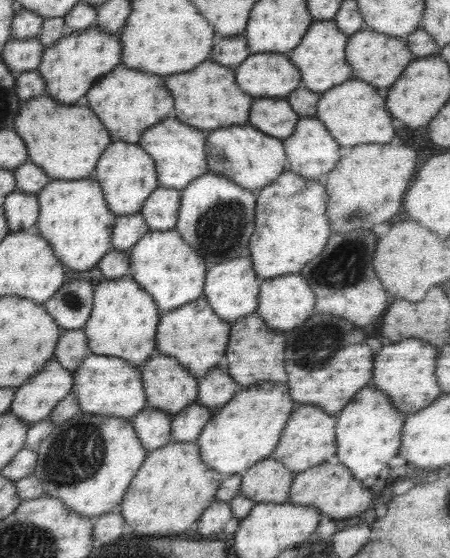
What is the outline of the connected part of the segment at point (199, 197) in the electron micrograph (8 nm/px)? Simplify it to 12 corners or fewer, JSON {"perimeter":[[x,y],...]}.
{"perimeter":[[208,171],[174,230],[208,268],[248,257],[257,192]]}

